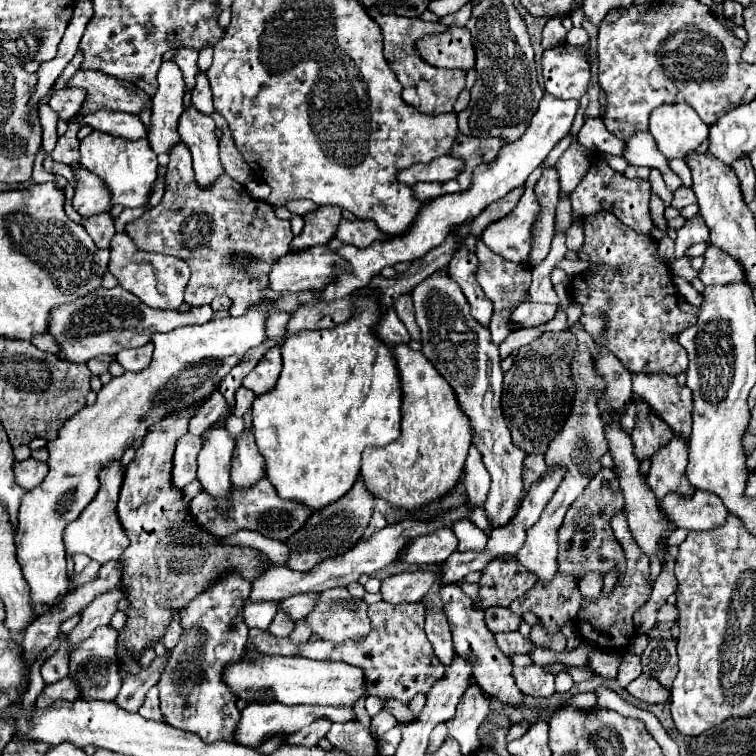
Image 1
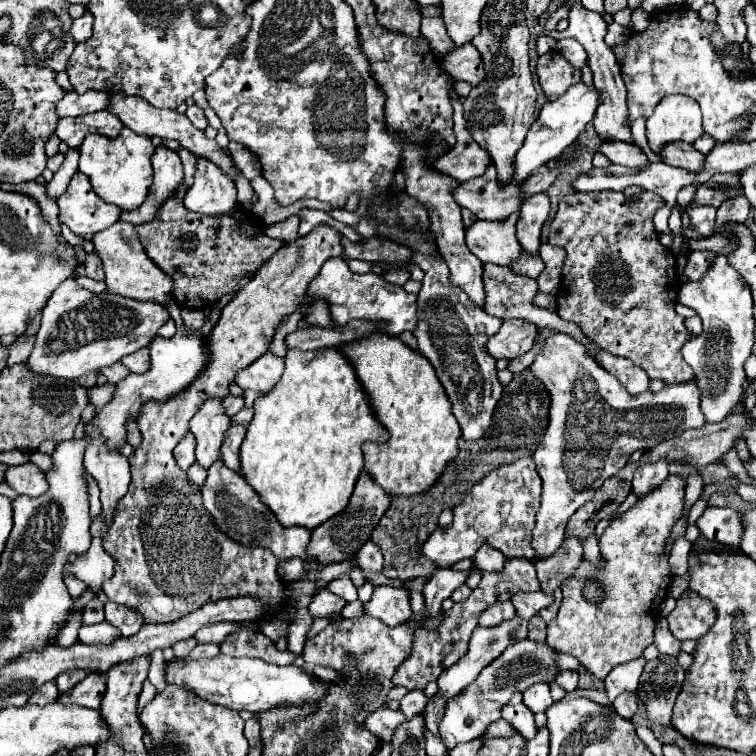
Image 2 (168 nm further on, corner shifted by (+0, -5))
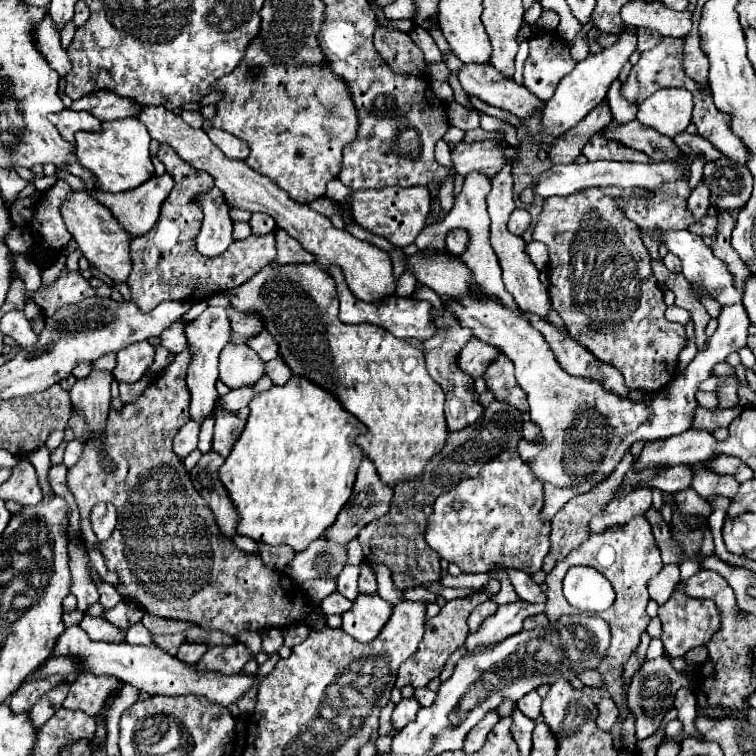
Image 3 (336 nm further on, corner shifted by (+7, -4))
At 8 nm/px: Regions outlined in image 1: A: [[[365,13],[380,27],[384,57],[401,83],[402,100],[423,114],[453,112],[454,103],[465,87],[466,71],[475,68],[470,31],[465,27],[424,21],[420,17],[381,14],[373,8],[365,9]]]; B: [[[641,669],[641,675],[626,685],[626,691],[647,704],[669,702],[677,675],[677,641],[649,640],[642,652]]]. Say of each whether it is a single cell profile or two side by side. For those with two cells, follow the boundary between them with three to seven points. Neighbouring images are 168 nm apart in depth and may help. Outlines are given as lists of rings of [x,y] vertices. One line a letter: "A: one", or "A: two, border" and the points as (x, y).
A: two, border (449, 28), (441, 33), (423, 36), (416, 43), (416, 51), (431, 65), (465, 71)
B: two, border (641, 674), (653, 677), (670, 691)

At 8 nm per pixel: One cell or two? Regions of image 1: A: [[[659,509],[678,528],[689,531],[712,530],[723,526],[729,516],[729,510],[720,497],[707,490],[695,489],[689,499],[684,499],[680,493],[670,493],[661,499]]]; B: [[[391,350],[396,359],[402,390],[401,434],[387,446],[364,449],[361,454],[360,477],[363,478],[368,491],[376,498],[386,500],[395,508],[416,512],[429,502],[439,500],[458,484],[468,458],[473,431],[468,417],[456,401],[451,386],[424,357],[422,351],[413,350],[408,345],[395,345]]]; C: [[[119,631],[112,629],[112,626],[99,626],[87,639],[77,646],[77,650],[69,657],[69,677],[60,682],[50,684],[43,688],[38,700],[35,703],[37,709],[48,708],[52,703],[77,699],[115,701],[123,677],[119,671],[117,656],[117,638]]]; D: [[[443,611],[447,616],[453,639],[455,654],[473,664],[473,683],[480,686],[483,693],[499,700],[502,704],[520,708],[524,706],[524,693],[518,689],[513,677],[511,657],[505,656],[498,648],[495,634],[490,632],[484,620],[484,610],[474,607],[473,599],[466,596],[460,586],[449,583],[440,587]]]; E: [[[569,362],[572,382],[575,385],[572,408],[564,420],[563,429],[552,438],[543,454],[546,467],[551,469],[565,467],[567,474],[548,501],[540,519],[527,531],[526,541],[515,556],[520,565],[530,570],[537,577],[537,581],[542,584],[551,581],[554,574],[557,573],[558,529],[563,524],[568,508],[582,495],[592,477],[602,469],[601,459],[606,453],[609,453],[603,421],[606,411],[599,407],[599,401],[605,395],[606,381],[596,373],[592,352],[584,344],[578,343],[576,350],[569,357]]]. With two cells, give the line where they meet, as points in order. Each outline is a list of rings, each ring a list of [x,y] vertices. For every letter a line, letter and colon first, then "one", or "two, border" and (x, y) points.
A: one
B: one
C: two, border (69, 677), (80, 687), (82, 697)
D: one
E: one

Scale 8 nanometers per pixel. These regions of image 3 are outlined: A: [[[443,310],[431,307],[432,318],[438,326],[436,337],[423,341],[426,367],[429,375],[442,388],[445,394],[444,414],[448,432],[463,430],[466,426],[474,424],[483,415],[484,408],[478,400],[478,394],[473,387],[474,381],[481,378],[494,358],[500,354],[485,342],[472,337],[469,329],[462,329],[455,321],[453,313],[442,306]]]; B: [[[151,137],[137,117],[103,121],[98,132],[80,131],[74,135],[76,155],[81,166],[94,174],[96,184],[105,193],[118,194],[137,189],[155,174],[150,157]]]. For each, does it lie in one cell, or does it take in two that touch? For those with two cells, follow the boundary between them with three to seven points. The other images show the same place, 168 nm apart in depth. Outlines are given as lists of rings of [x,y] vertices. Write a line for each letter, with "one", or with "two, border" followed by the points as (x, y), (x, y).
A: two, border (471, 336), (458, 351), (456, 363), (473, 381)
B: one

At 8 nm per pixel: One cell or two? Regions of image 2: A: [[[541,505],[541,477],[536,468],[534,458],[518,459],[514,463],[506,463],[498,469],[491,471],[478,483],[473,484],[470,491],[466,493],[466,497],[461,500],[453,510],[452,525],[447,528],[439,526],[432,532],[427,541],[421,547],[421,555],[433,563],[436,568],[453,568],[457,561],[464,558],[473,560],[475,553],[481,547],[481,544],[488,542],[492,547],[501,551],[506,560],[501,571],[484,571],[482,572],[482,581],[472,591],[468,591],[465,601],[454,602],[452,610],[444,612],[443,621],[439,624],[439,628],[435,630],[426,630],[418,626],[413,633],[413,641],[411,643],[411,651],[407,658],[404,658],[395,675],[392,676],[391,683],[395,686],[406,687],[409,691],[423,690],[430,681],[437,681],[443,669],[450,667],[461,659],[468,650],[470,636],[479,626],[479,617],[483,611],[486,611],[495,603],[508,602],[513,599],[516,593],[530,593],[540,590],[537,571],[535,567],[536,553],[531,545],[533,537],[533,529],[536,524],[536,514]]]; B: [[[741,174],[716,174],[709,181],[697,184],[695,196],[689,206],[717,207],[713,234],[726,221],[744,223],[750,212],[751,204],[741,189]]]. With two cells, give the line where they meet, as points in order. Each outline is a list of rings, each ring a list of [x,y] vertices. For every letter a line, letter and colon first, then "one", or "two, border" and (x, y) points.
A: two, border (507, 558), (521, 557), (534, 561)
B: two, border (740, 188), (736, 195), (726, 198), (717, 208)

